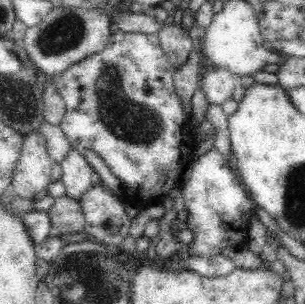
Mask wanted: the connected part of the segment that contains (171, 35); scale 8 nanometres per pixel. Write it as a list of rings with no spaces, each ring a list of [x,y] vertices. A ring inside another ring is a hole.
[[[171,20],[157,33],[160,47],[165,53],[170,65],[179,70],[189,58],[194,43],[189,31],[181,25],[173,25]]]

